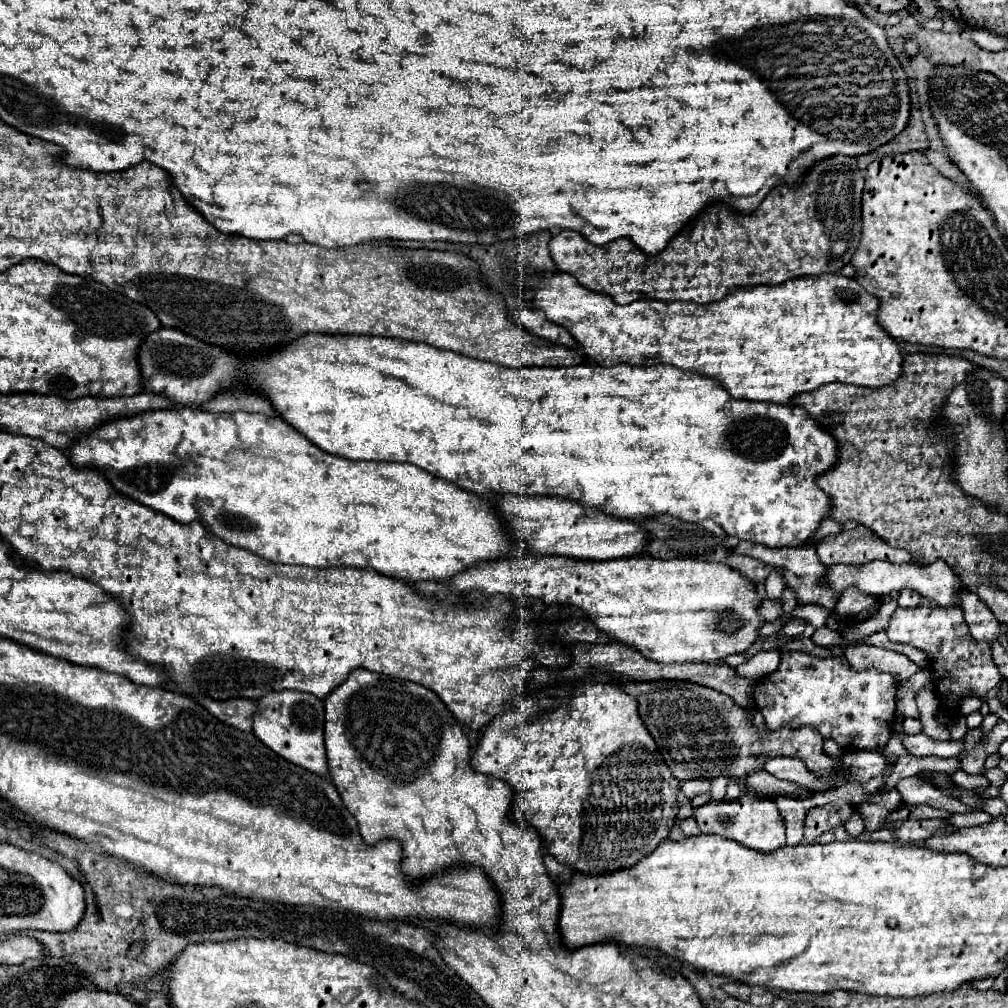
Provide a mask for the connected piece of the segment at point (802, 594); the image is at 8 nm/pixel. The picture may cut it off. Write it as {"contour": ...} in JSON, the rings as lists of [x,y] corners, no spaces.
{"contour":[[[752,545],[750,549],[742,551],[740,547],[734,549],[734,553],[740,555],[750,555],[754,559],[760,559],[764,563],[768,563],[770,567],[774,567],[774,571],[778,571],[780,575],[784,575],[786,585],[792,587],[798,595],[798,603],[806,605],[806,603],[816,603],[826,607],[828,611],[834,609],[834,605],[838,603],[840,597],[836,597],[836,593],[828,593],[828,589],[820,589],[820,573],[824,573],[824,563],[820,563],[820,559],[816,557],[816,547],[814,545],[802,545],[802,547],[780,547],[780,549],[772,549],[766,545]]]}

